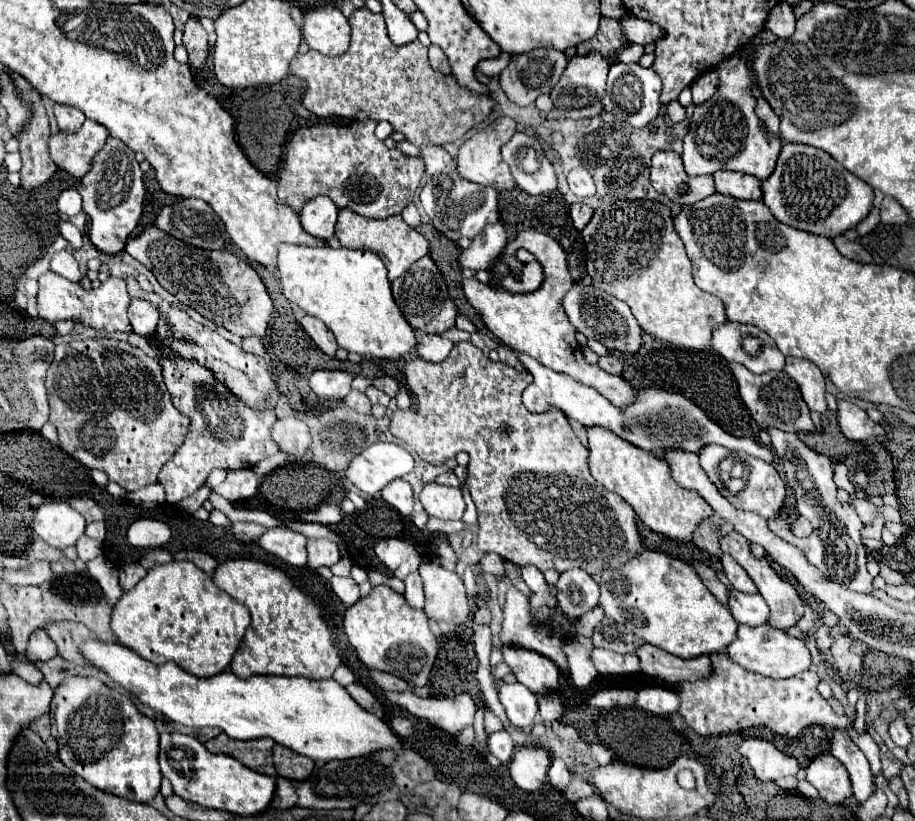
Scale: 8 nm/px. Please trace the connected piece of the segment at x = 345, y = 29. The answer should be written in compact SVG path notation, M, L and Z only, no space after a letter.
M320 6L304 16L304 40L326 56L342 56L350 44L350 24L340 8Z

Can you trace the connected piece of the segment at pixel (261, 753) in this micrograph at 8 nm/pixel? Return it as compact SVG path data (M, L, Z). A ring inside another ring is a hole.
M220 734L204 744L208 752L214 754L226 754L236 760L240 760L244 766L248 766L254 772L276 776L276 768L272 762L272 746L274 740L270 738L258 738L258 740L232 740L226 734Z

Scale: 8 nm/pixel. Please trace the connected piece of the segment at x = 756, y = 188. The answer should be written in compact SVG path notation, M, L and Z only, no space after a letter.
M718 170L712 174L716 182L716 190L720 194L728 194L740 200L762 200L762 188L760 180L756 176L744 174L744 172L730 172L730 170Z

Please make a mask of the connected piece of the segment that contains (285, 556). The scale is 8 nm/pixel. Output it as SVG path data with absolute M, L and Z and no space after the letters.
M270 528L260 538L260 546L290 566L306 566L306 536L288 528Z

